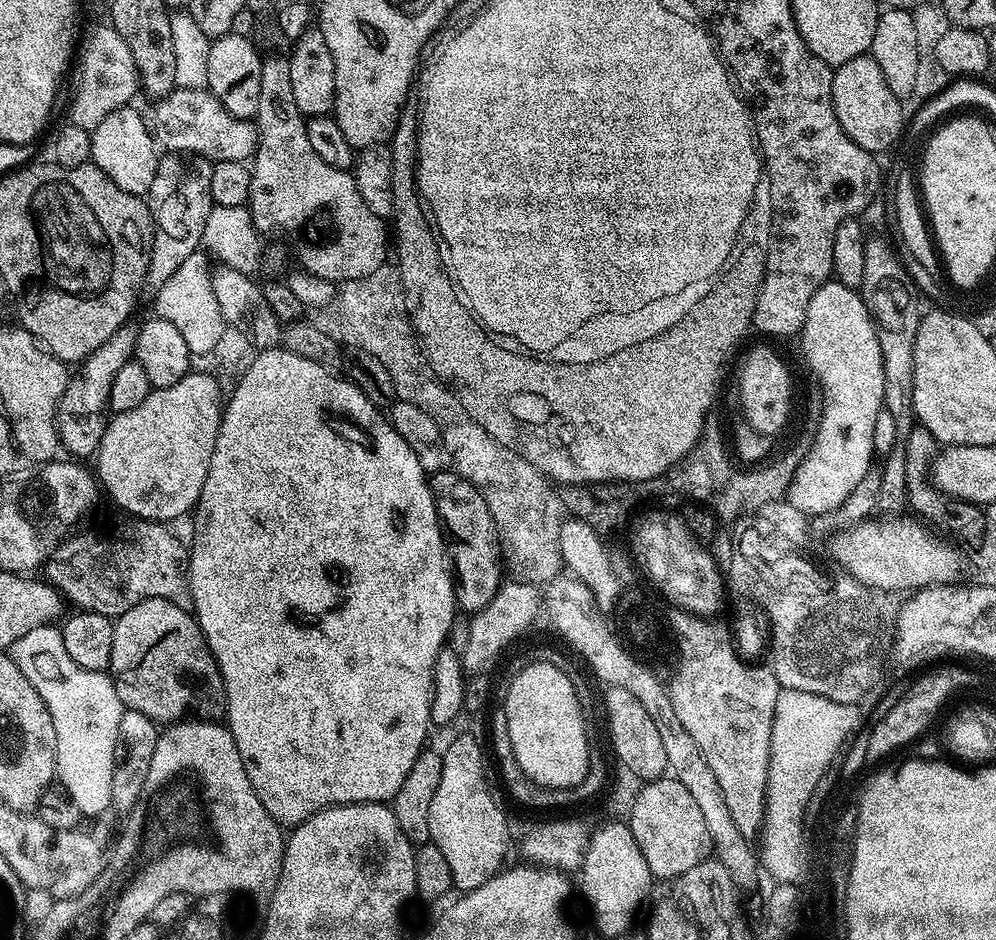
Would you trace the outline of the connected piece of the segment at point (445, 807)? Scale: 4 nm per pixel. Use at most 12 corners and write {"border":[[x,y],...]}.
{"border":[[472,736],[443,749],[430,840],[453,885],[505,867],[508,820]]}

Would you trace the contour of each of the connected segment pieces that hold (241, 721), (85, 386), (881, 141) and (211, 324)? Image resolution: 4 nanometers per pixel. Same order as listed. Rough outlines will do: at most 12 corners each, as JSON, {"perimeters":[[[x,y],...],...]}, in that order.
{"perimeters":[[[283,346],[188,585],[281,826],[391,801],[458,614],[432,485]],[[121,326],[79,365],[56,407],[58,444],[95,457],[114,374],[133,359]],[[870,54],[832,73],[832,105],[862,150],[906,128],[905,105]],[[205,251],[157,289],[155,315],[194,356],[226,333]]]}

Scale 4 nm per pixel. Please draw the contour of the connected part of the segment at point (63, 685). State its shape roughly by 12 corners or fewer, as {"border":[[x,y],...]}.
{"border":[[59,627],[10,649],[54,718],[56,776],[81,817],[112,808],[122,705]]}

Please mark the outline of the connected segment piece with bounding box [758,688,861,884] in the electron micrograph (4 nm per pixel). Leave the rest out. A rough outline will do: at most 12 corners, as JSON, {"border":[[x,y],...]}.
{"border":[[793,688],[770,734],[763,871],[809,871],[804,811],[857,731],[854,704]]}

